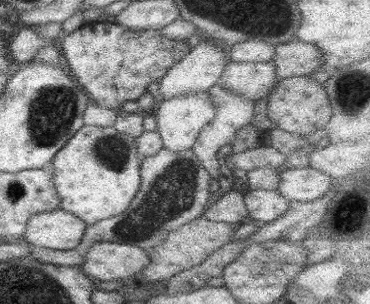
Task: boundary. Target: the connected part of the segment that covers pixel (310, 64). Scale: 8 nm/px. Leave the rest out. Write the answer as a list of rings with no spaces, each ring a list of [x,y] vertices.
[[[296,38],[275,45],[275,56],[272,60],[275,64],[275,74],[281,79],[309,75],[319,68],[324,68],[317,48]]]

